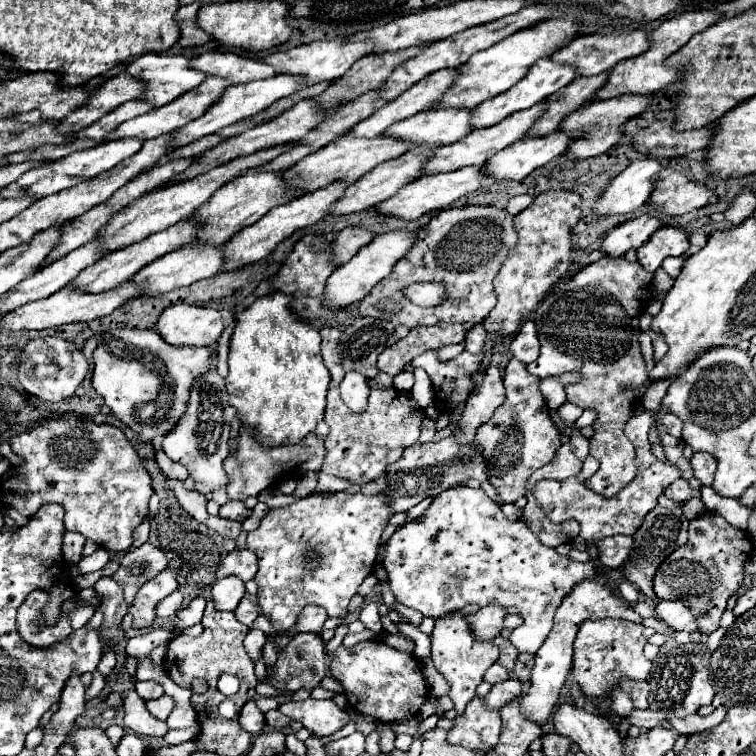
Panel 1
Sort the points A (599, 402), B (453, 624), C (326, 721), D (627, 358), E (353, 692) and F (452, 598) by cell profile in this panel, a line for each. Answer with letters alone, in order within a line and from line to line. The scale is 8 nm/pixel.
A D
B
C
E
F

